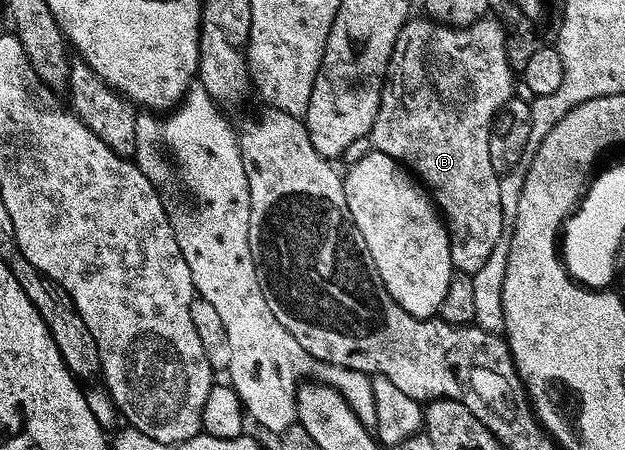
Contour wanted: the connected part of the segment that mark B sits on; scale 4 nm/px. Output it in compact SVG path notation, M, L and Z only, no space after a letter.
M415 17L406 23L390 57L386 80L382 83L380 112L372 135L373 149L401 162L434 199L450 233L452 264L459 274L473 276L488 264L496 244L504 240L508 220L500 204L501 177L492 168L488 140L494 120L515 97L516 71L510 67L506 51L506 32L501 22L483 20L471 26L443 26Z

